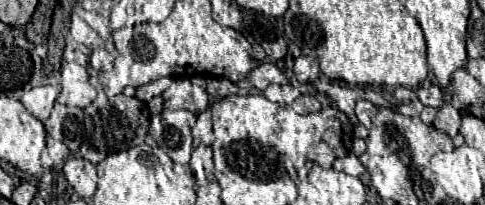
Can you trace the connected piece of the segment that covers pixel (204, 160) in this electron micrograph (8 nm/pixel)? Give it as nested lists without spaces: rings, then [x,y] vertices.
[[[197,146],[191,154],[191,170],[193,170],[199,186],[203,186],[215,178],[214,168],[213,160],[211,160],[211,148],[209,146]]]

